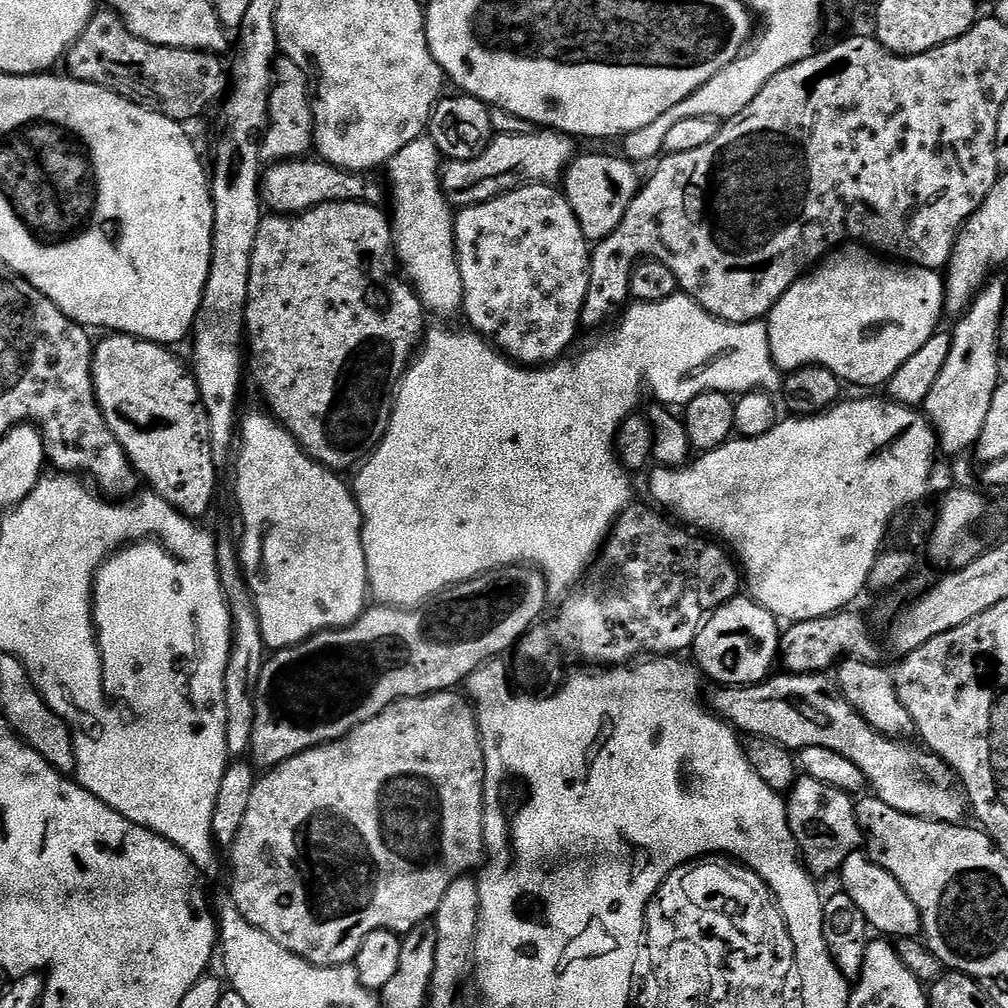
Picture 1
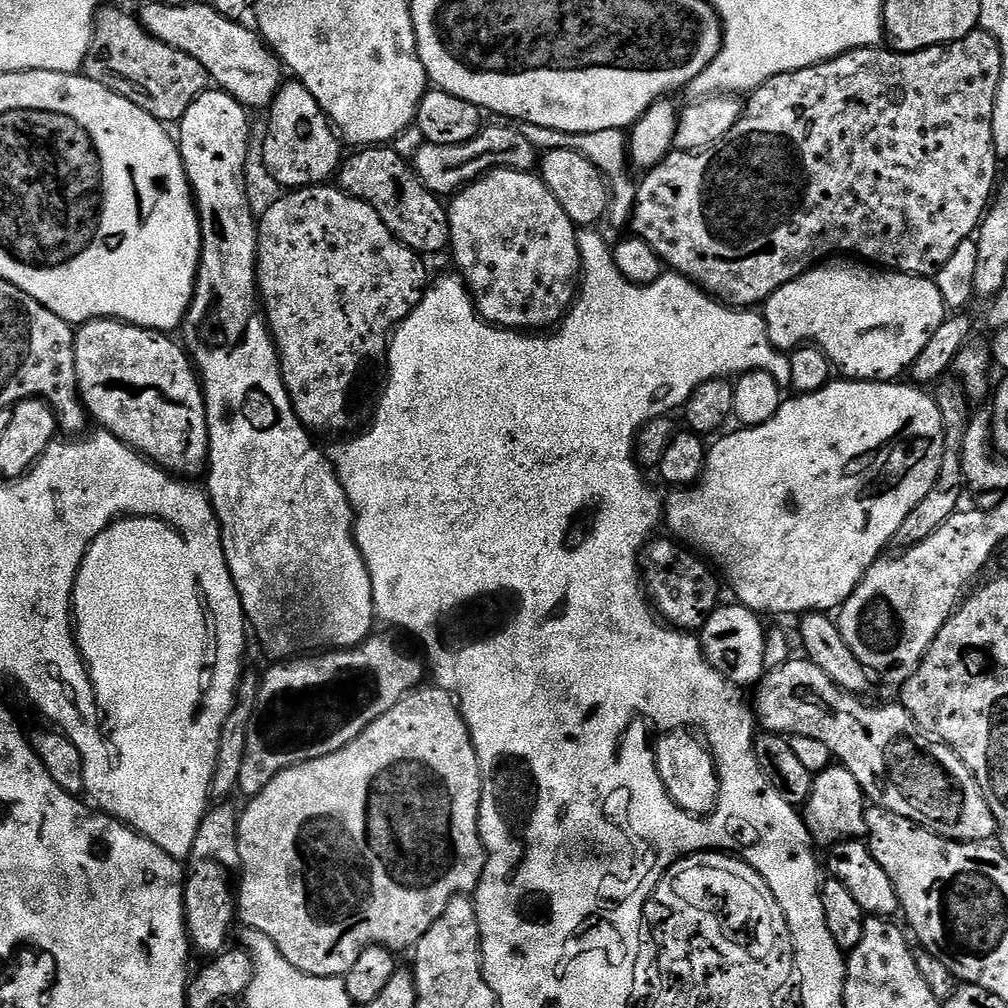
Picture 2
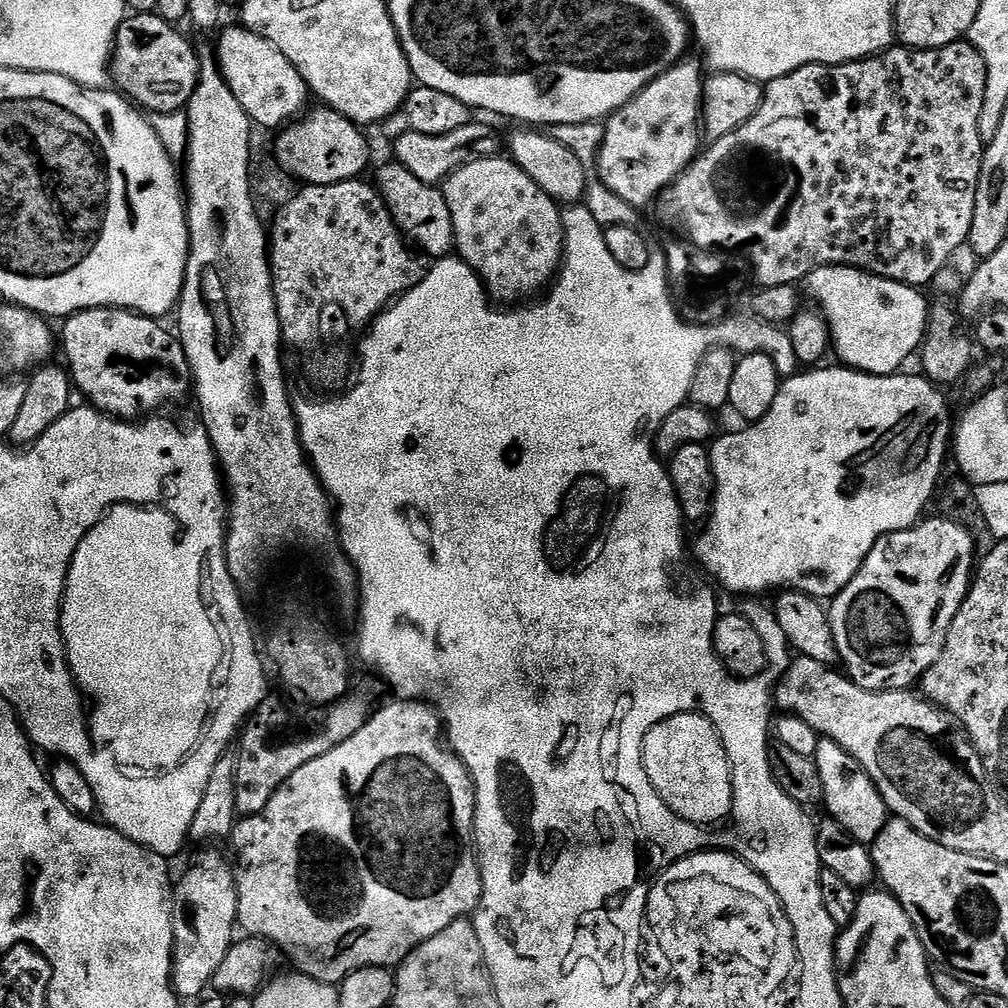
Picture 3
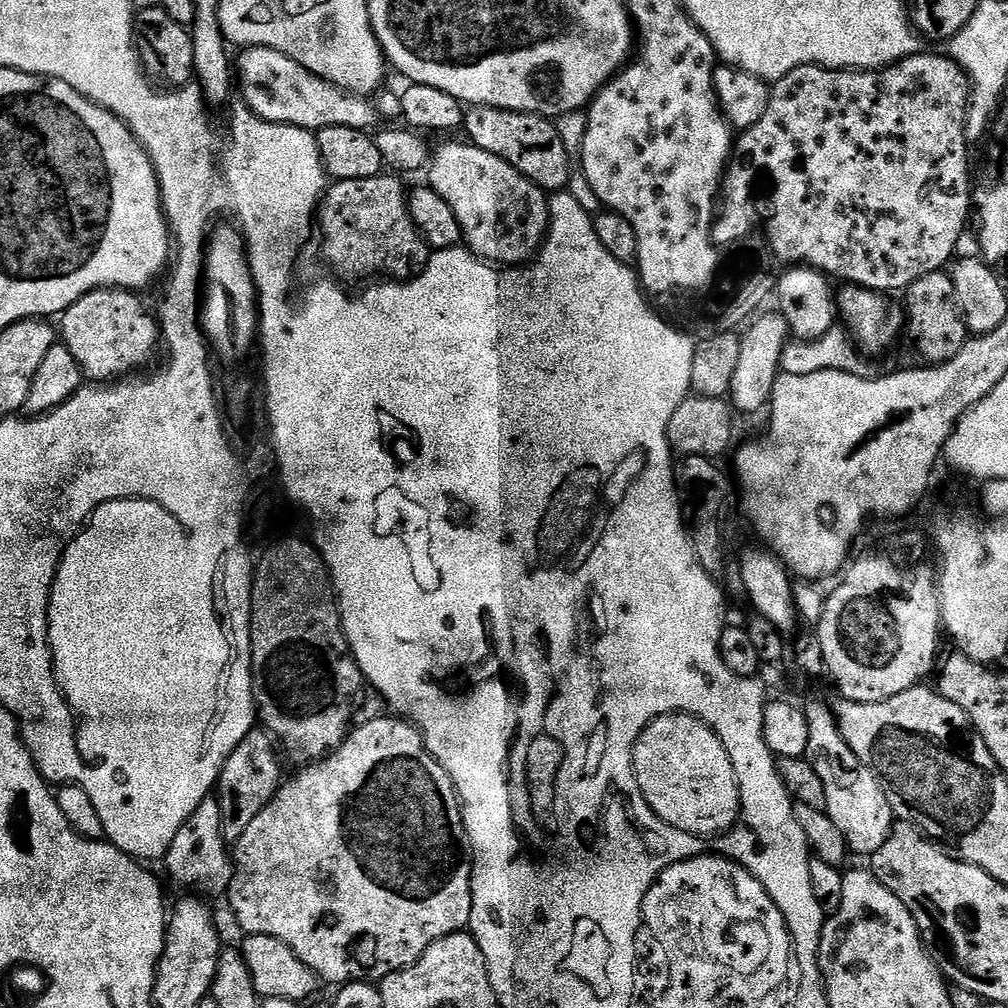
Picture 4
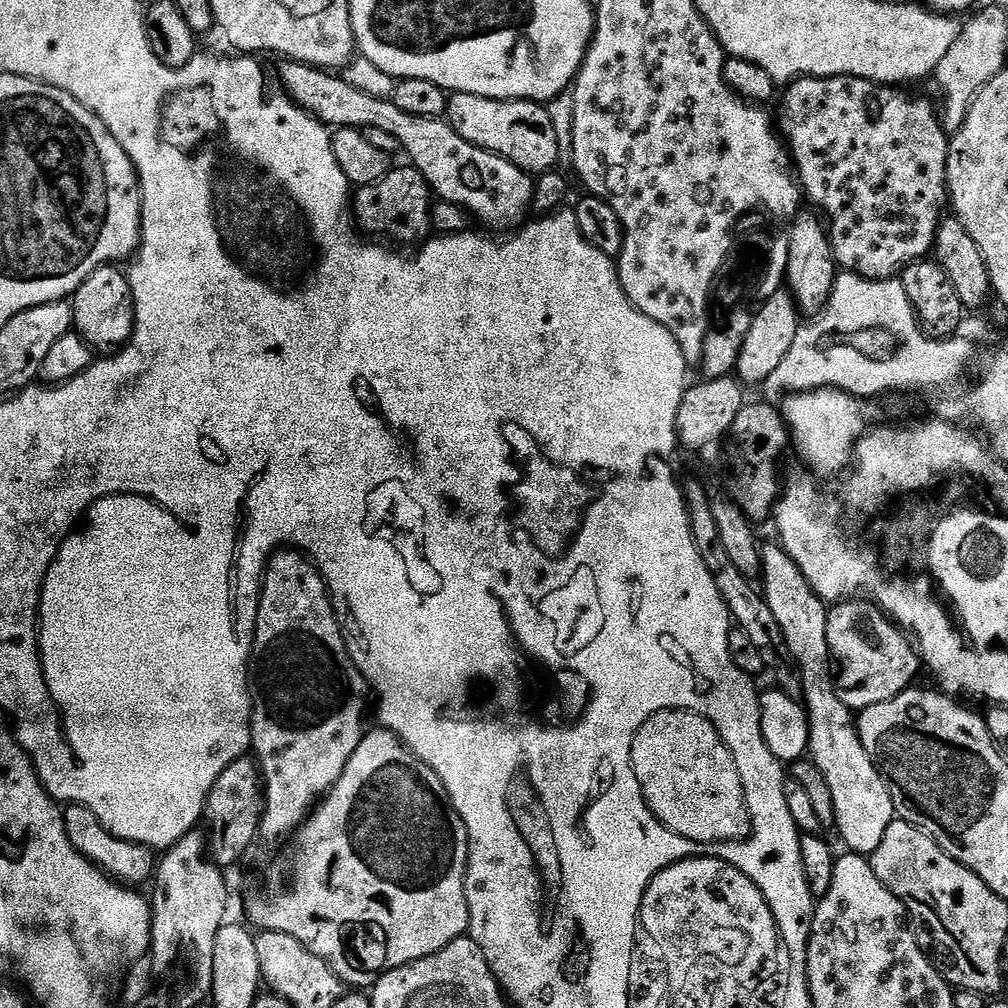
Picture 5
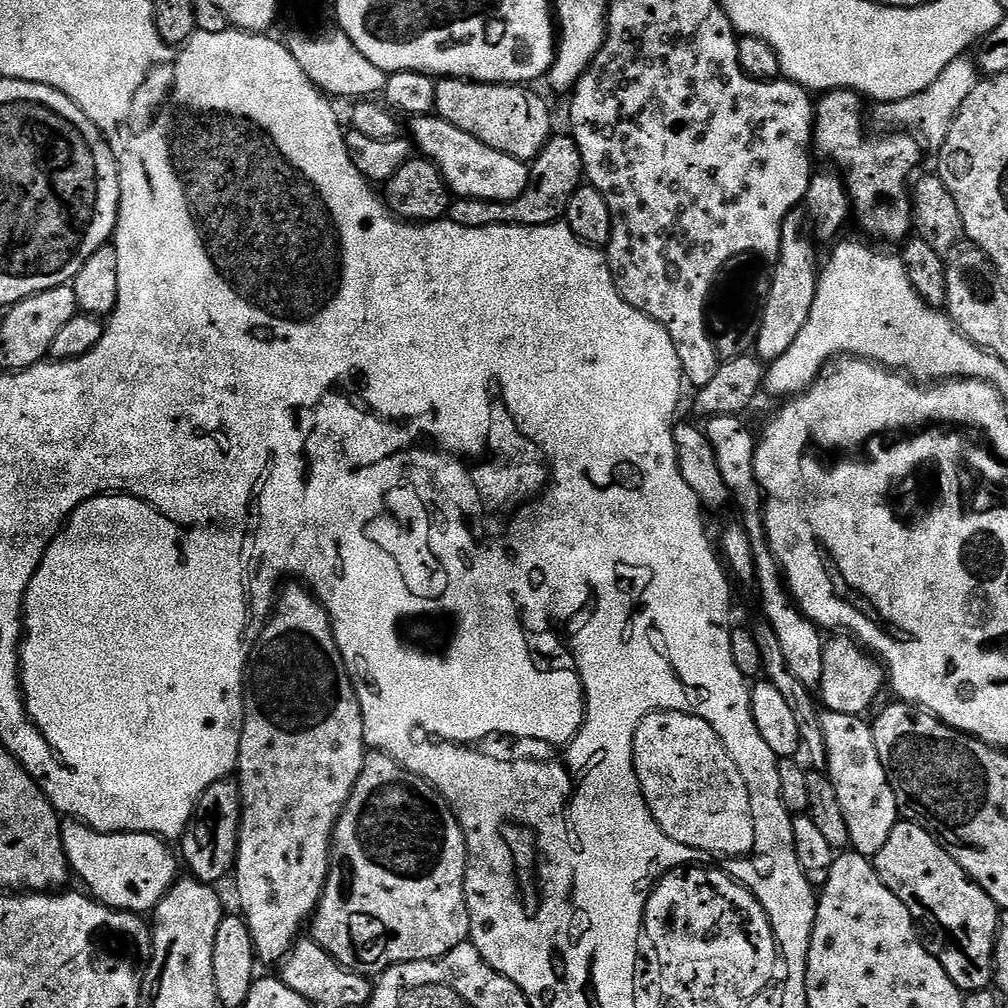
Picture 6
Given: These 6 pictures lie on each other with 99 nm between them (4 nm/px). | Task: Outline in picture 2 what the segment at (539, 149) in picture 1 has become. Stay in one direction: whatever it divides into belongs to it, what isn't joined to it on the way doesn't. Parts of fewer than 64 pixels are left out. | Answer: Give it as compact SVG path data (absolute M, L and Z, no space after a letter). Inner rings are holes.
M491 124L483 127L470 142L454 146L438 146L437 143L425 141L412 159L416 175L429 190L441 198L455 195L466 184L481 178L493 168L503 167L527 172L531 171L537 162L537 149L522 136L519 129Z

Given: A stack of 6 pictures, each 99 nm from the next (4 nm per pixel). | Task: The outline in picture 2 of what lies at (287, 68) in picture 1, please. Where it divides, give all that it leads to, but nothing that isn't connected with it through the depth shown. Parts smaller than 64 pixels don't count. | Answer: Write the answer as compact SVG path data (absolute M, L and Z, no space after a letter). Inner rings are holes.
M288 78L281 83L275 98L267 109L268 129L260 156L268 176L284 190L324 186L335 177L345 159L345 145L328 115L318 106L314 94L306 90L301 80Z

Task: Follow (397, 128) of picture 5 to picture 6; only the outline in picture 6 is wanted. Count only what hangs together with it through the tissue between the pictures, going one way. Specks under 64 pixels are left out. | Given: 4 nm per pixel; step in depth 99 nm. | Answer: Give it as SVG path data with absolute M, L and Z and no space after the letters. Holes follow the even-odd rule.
M435 114L413 116L410 139L418 149L419 155L431 160L440 169L442 178L448 183L448 191L453 197L478 198L489 202L507 202L516 200L526 190L530 179L530 168L525 161L510 154L502 154L458 130L450 122Z

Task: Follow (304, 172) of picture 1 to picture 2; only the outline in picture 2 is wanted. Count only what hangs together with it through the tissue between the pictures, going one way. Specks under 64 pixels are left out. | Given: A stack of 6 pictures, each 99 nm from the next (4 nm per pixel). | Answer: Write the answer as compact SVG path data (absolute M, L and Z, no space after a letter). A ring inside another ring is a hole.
M364 146L353 152L356 153L353 156L351 153L341 163L340 170L334 177L338 187L354 198L374 206L374 210L378 210L378 218L382 218L382 222L386 222L386 230L390 230L390 234L394 234L400 243L411 248L413 252L423 254L425 257L427 257L426 255L436 256L439 252L447 253L452 239L450 238L448 210L445 201L427 188L416 175L413 165L396 153L392 146Z

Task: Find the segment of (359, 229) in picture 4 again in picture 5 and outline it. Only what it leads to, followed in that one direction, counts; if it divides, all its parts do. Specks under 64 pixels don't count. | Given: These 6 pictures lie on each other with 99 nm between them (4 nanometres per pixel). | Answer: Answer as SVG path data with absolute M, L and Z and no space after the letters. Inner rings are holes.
M414 166L393 167L378 182L361 184L354 192L354 220L376 238L389 236L397 245L413 244L419 246L433 235L432 209L434 193L424 175Z

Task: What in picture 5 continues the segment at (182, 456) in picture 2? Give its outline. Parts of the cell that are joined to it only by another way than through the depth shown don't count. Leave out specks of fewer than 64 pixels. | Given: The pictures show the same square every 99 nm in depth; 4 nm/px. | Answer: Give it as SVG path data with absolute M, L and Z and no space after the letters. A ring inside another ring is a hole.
M101 266L78 286L78 290L72 293L70 303L72 306L72 322L75 331L80 333L82 339L93 349L108 348L104 350L116 350L127 344L132 337L132 331L136 325L136 308L132 305L132 287L128 284L128 277L123 271L119 272L116 266Z

